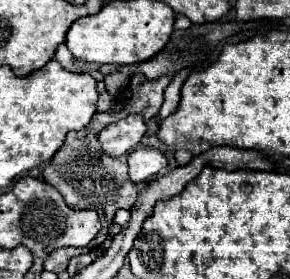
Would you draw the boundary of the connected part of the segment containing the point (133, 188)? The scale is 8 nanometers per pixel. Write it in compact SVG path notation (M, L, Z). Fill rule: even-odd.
M95 114L95 122L97 122L93 124L95 128L87 126L83 130L75 130L67 134L65 144L59 148L59 152L55 152L49 166L43 170L43 180L55 186L73 210L75 208L97 210L97 214L101 214L103 230L107 230L119 208L129 210L131 204L135 204L135 196L139 194L141 184L135 184L127 174L127 154L111 158L101 150L99 132L103 130L103 126L107 126L107 120L103 122L103 118L105 118L103 114ZM89 202L109 202L109 204L105 204L103 208L99 206L95 208Z

